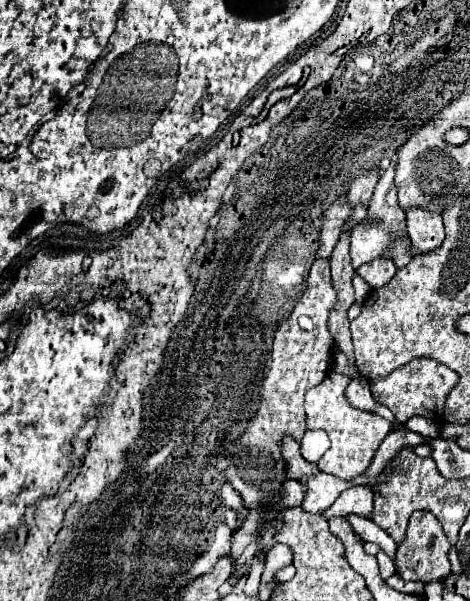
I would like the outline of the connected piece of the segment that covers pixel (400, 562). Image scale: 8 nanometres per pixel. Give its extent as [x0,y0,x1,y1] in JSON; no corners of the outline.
[395,511,451,581]

